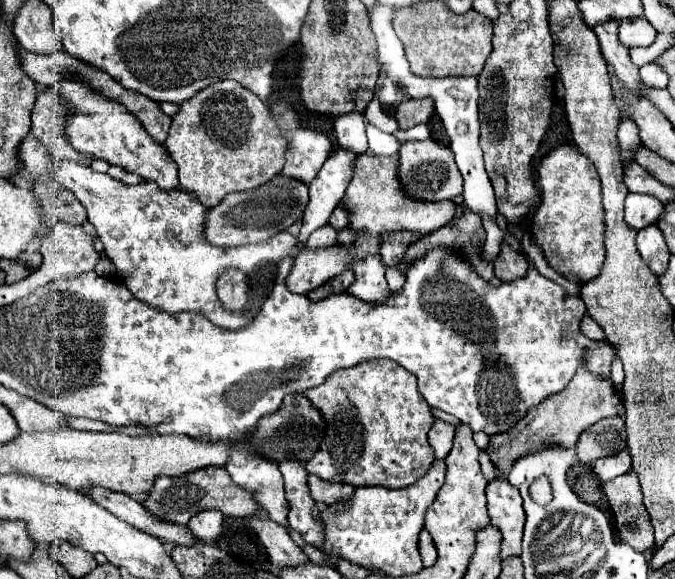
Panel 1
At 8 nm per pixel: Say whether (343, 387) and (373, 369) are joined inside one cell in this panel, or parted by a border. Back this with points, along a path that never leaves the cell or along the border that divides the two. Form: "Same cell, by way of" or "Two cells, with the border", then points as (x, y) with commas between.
Same cell, by way of (358, 371)

